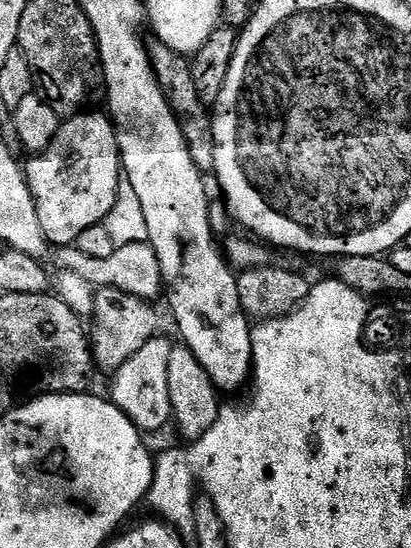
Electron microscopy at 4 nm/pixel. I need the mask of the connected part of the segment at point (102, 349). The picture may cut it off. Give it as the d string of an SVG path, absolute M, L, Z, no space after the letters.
M101 286L95 290L95 334L93 330L93 362L108 372L114 372L124 366L151 338L160 333L159 314L146 298L138 298L129 292L117 288Z

